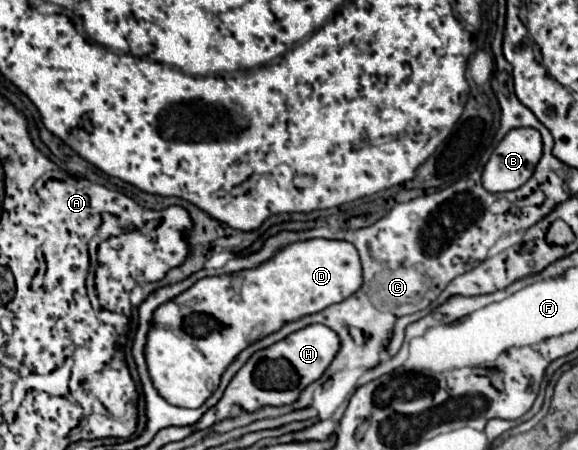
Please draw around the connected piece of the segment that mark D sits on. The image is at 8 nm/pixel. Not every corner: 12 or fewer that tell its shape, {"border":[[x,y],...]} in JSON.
{"border":[[296,241],[198,279],[144,357],[196,409],[242,349],[356,293],[356,247]]}

